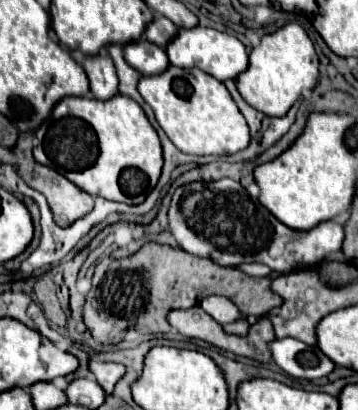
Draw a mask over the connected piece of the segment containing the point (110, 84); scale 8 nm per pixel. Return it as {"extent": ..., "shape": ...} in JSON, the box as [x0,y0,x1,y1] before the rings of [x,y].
{"extent":[83,50,119,100],"shape":[[[105,50],[101,54],[97,54],[95,58],[87,56],[87,60],[83,62],[83,68],[85,68],[85,74],[91,84],[91,94],[95,98],[109,100],[119,94],[119,88],[117,88],[119,80],[117,80],[115,64]]]}

